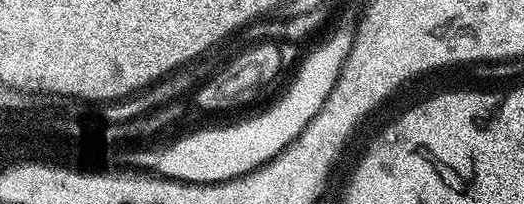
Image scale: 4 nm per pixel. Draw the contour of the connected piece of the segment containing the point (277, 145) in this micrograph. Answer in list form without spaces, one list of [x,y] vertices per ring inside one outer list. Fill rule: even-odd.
[[[334,29],[326,42],[321,42],[305,59],[301,62],[301,67],[297,70],[297,75],[293,78],[293,83],[285,90],[285,95],[278,100],[274,106],[266,108],[262,114],[257,114],[254,118],[245,118],[242,122],[233,122],[230,126],[217,126],[214,130],[197,130],[194,134],[189,134],[186,138],[181,138],[178,142],[173,142],[165,151],[161,150],[125,150],[121,154],[121,162],[125,166],[133,165],[133,168],[144,168],[149,172],[156,172],[162,178],[171,178],[178,182],[196,182],[198,184],[212,184],[214,182],[229,181],[225,174],[231,174],[234,178],[240,178],[243,174],[250,174],[265,162],[271,161],[280,150],[285,149],[297,139],[307,128],[307,124],[323,108],[323,100],[335,88],[335,84],[341,75],[343,64],[353,47],[350,43],[350,30]]]

